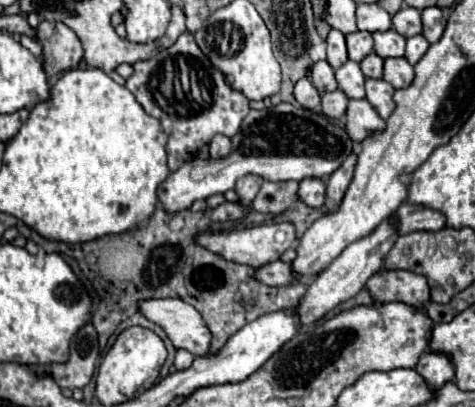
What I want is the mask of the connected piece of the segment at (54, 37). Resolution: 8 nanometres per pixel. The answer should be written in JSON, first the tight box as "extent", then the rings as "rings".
{"extent":[38,21,82,79],"rings":[[[42,21],[38,25],[38,41],[44,53],[44,69],[50,79],[60,71],[78,67],[82,59],[82,43],[64,23]]]}

